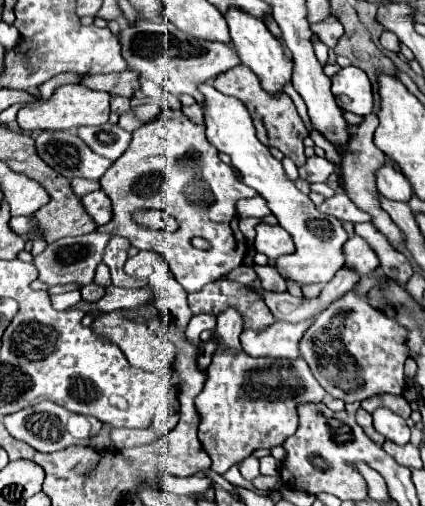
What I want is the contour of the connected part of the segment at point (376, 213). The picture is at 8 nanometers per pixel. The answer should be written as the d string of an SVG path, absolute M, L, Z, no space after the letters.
M367 115L363 119L363 125L359 127L351 127L351 141L345 145L345 149L341 153L343 157L343 181L345 181L345 191L351 197L351 201L355 201L355 205L359 205L359 209L365 209L367 213L371 213L371 221L373 225L391 241L391 243L399 243L401 241L401 231L397 229L397 225L391 221L391 217L387 213L383 213L381 205L377 203L377 187L375 187L375 169L385 161L383 153L375 147L373 143L373 131L377 125L377 117L375 115Z

